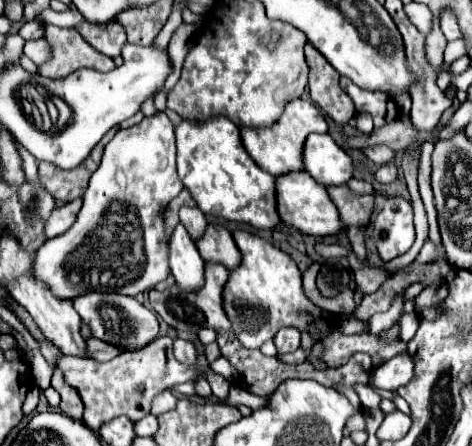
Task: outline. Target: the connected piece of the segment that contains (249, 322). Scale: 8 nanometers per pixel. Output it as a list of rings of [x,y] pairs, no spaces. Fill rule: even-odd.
[[[236,229],[232,237],[242,253],[242,261],[240,261],[240,267],[234,267],[230,271],[230,277],[222,291],[222,301],[224,301],[222,307],[228,321],[232,323],[232,333],[244,347],[260,349],[268,339],[274,339],[274,335],[282,327],[296,327],[298,331],[308,329],[310,335],[320,333],[320,341],[326,345],[324,361],[332,367],[336,367],[338,363],[346,363],[348,357],[356,351],[370,353],[372,359],[380,359],[382,363],[406,351],[404,341],[382,345],[376,339],[376,335],[368,331],[360,335],[350,335],[350,337],[342,335],[338,331],[336,315],[326,313],[324,309],[318,309],[302,293],[302,273],[288,253],[280,251],[270,241],[264,241],[262,237],[242,229]]]

